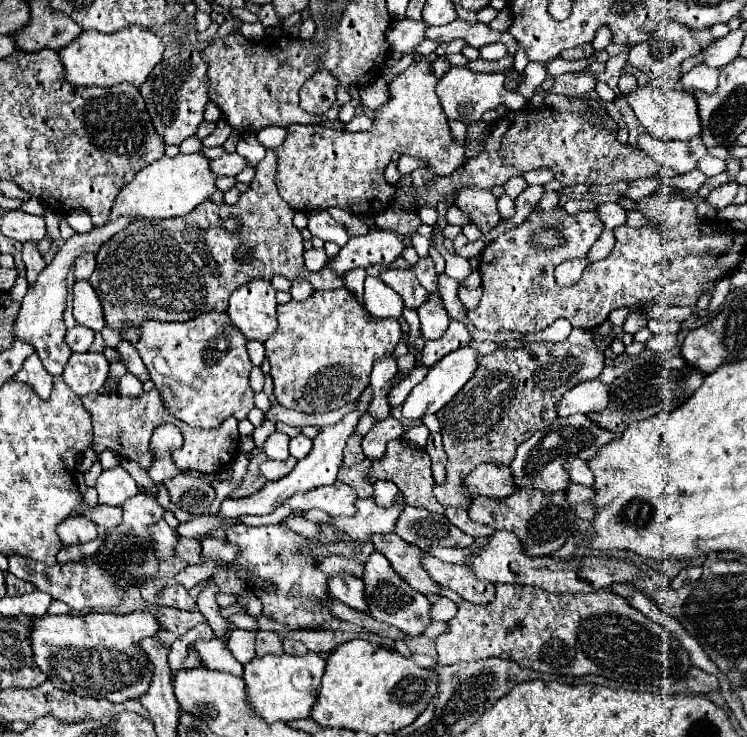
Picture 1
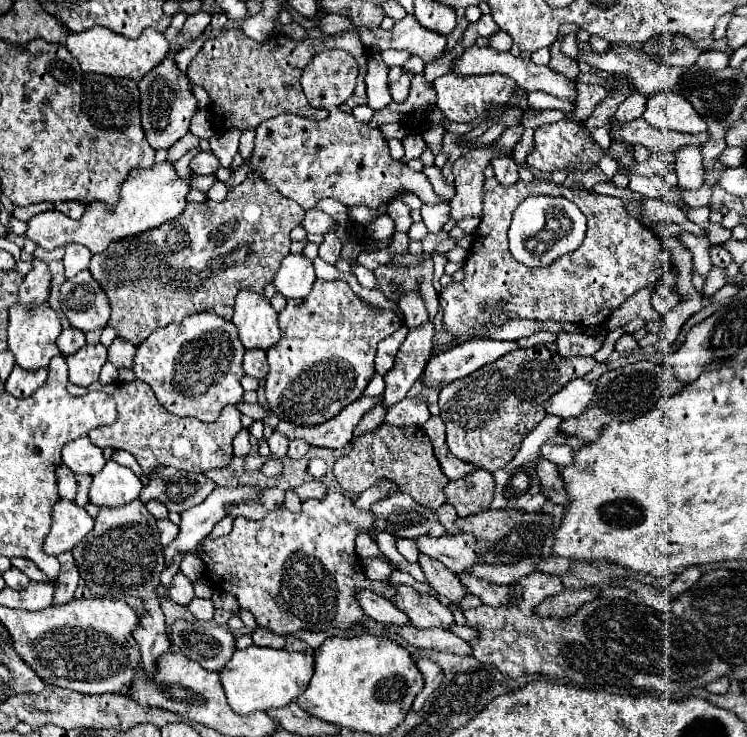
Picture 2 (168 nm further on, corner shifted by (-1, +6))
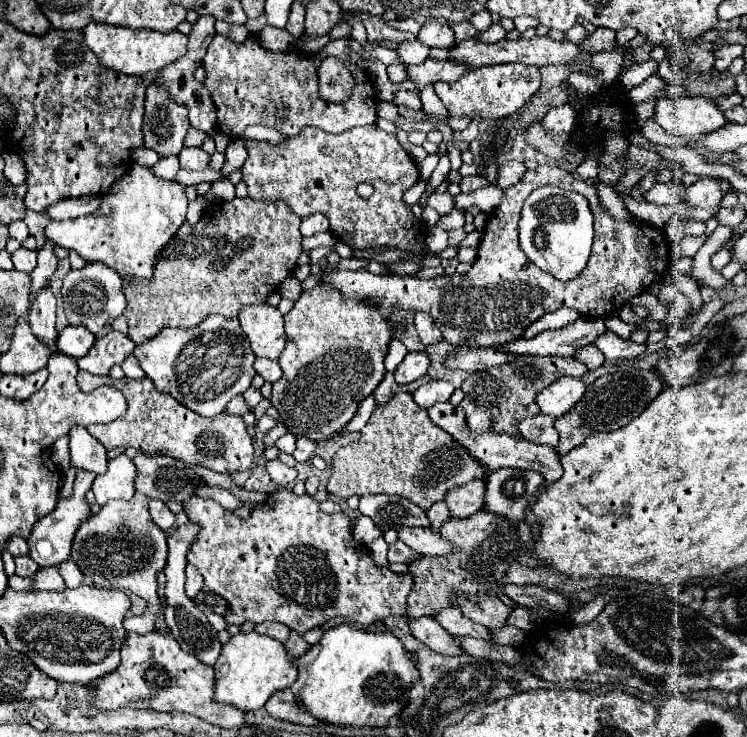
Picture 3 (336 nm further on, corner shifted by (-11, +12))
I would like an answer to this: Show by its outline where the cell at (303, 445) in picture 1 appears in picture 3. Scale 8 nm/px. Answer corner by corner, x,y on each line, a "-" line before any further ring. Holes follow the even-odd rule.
302,436
296,440
296,450
292,452
292,456
296,462
306,462
314,456
314,450
316,450
316,444
312,444
312,440

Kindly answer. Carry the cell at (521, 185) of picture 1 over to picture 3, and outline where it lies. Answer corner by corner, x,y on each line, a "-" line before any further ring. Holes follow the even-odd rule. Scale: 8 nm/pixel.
516,160
504,162
500,166
500,172
498,172
498,186
500,188
508,188
508,186
516,184
522,178
524,172
526,172
526,166
522,162
516,162

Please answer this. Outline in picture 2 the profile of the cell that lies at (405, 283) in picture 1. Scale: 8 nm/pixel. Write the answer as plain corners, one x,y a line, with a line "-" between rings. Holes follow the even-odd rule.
402,292
402,298
400,298
400,310
404,314
404,324
414,330
418,326
422,326
428,318
428,312
424,308
424,302
420,298
418,292

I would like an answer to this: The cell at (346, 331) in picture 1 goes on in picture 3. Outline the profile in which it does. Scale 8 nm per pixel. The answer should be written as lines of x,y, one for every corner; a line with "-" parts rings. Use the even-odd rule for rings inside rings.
324,280
302,292
294,308
284,316
284,322
288,342
278,358
282,378
272,386
272,404
294,436
306,436
314,442
322,442
338,434
352,420
358,404
380,384
386,372
384,356
390,340
394,338
392,326
386,316
380,316
380,312
368,304
368,300
348,300
340,290
332,288

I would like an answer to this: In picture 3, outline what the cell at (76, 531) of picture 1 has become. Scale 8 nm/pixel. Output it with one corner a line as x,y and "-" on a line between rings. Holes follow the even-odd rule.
78,470
78,472
76,472
76,480
74,480
74,488
72,488
72,496
60,498
60,500
58,500
58,506
54,508
54,512
50,512
48,516
44,516
44,518
36,524
36,528
32,530
32,536
30,536
30,540
28,540
28,544
30,544
30,558
32,558
38,566
42,566
42,568
44,568
44,566
56,566
56,564
60,564
60,562
64,562
64,560
70,558
70,552
72,552
72,536
76,536
76,528
78,528
84,520
88,520
88,516
92,516
90,504
86,502
86,492
90,490
94,478
96,478
96,474
-
42,544
46,544
46,548
48,548
46,554
40,552

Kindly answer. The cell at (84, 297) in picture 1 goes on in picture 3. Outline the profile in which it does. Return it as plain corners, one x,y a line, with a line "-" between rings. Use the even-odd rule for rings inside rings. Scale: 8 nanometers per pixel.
86,264
80,270
70,270
64,278
62,286
62,298
64,298
64,312
72,326
86,326
90,332
98,334
104,326
108,326
114,318
124,314
126,298
122,294
122,280
118,272
112,272
106,264

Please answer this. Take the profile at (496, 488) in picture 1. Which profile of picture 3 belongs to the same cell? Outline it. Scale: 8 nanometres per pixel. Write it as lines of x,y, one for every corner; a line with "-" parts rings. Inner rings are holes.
470,480
448,492
446,502
454,518
466,518
484,508
484,480

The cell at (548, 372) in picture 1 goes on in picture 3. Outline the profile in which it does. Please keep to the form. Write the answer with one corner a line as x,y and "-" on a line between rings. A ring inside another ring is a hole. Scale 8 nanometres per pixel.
518,356
508,364
470,374
460,386
464,392
460,408
466,412
466,424
474,434
480,436
480,432
490,430
516,436
520,440
520,420
540,414
540,408
536,408
536,394
562,376
582,376
586,372
586,364
574,356

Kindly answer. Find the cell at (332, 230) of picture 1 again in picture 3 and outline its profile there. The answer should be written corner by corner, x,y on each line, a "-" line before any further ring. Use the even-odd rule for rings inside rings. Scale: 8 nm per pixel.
312,214
302,218
302,224
300,224
302,236
314,236
324,230
328,230
328,218
324,214

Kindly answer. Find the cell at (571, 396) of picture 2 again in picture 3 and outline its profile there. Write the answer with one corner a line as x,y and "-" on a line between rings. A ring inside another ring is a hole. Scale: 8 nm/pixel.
564,376
554,384
550,384
550,388
544,388
536,396
536,404
542,410
542,414
560,418
566,412
570,412
570,408
574,408
574,404
584,396
584,392
586,384
582,382
582,378

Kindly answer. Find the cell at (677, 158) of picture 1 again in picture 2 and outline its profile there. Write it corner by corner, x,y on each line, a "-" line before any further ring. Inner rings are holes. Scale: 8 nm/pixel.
686,146
676,152
678,186
684,190
698,190
704,184
702,150
696,146

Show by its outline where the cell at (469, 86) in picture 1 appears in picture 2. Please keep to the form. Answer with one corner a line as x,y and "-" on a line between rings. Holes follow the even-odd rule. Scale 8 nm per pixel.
444,74
434,80
436,92
436,106
444,112
444,116
452,122
474,122
476,118
484,116
490,108
506,108
518,84
504,74
484,74
484,76
470,76
458,78
458,74

